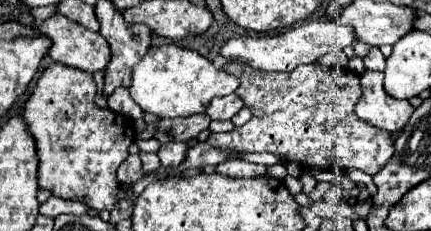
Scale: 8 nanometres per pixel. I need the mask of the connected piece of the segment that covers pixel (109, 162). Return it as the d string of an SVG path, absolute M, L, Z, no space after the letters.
M51 63L43 69L31 97L25 103L23 117L29 123L31 135L37 143L37 157L39 157L39 187L49 189L57 197L69 197L85 201L89 207L97 211L111 211L117 203L115 195L119 189L117 169L129 157L129 145L135 141L135 127L129 125L129 119L117 111L101 109L95 105L95 81L93 75L85 75L75 67L65 67Z

